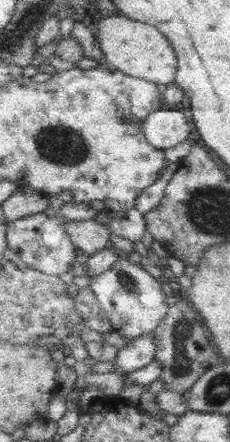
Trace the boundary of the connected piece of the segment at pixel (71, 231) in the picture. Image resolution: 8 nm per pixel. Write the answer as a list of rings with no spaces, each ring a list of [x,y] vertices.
[[[65,219],[65,226],[67,233],[71,236],[79,251],[89,256],[111,245],[112,229],[94,219],[77,221]]]

